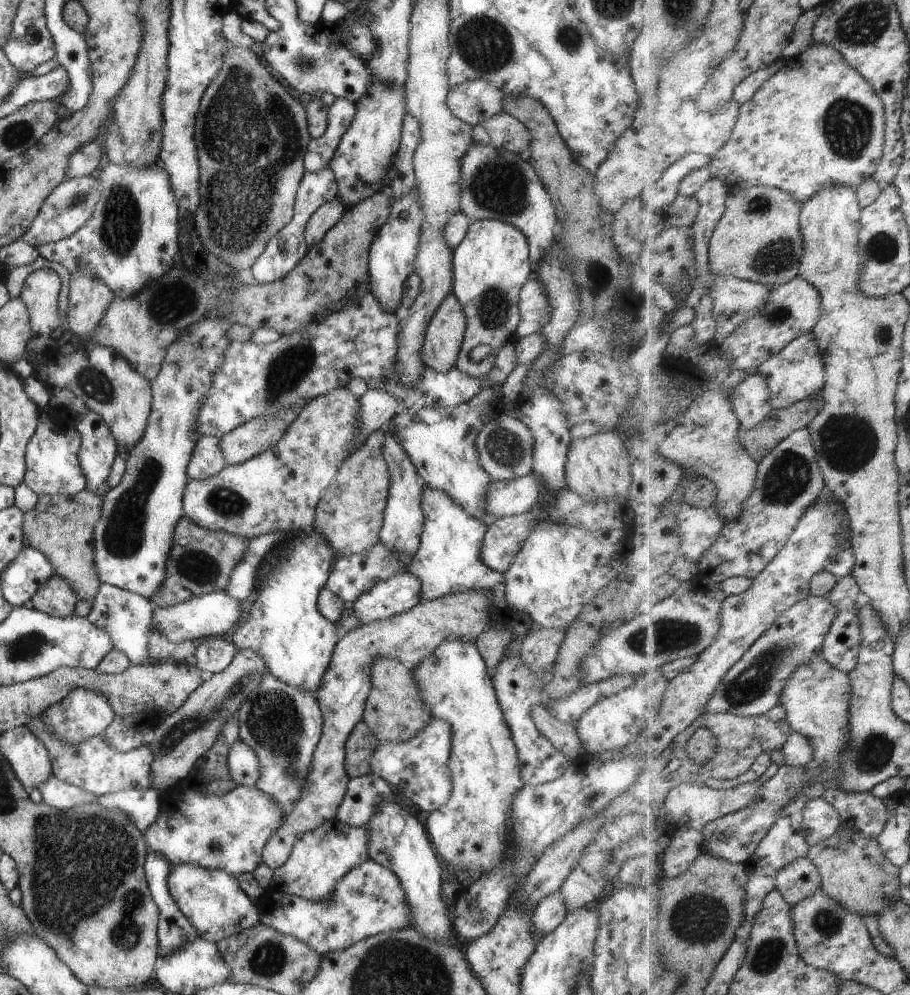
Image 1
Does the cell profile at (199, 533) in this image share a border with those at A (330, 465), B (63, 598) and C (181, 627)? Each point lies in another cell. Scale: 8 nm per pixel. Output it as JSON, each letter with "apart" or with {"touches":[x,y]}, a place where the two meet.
{"A":{"touches":[214,529]},"B":"apart","C":{"touches":[189,598]}}

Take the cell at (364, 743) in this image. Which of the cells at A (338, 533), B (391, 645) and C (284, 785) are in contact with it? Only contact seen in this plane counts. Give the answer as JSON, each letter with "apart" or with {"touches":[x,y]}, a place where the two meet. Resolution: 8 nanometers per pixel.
{"A":"apart","B":{"touches":[343,750]},"C":"apart"}

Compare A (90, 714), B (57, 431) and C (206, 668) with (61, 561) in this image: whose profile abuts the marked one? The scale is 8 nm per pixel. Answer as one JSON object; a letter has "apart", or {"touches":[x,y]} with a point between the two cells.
{"A":"apart","B":{"touches":[60,493]},"C":"apart"}

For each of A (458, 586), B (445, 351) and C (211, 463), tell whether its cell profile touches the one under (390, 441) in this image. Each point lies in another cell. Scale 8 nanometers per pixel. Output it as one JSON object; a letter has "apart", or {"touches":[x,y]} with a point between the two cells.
{"A":{"touches":[422,521]},"B":"apart","C":"apart"}

